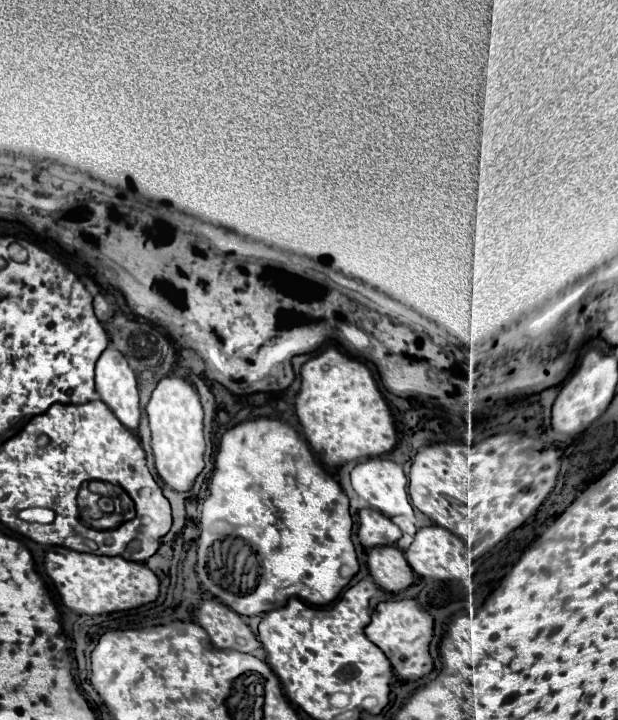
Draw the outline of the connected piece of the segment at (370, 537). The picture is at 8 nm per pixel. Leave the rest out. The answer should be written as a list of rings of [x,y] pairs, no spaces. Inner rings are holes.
[[[364,508],[358,512],[358,540],[366,548],[374,546],[390,546],[402,536],[400,528],[384,514],[372,508]]]

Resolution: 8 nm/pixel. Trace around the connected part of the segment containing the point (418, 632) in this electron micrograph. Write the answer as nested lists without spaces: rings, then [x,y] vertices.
[[[404,598],[394,602],[380,602],[372,612],[372,622],[366,626],[366,636],[388,656],[396,674],[402,680],[418,680],[434,670],[428,644],[432,640],[434,618],[416,598]]]

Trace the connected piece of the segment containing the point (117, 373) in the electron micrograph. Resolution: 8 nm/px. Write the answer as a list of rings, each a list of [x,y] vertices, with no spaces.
[[[106,348],[98,358],[96,392],[128,430],[138,428],[140,406],[136,376],[126,358],[114,348]]]

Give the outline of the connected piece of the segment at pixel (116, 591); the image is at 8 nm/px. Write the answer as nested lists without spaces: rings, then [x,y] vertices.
[[[52,546],[44,560],[46,574],[54,580],[62,602],[76,614],[110,614],[118,610],[132,610],[154,602],[158,598],[158,578],[142,562],[130,562],[120,556],[100,556],[84,554],[64,546]]]

